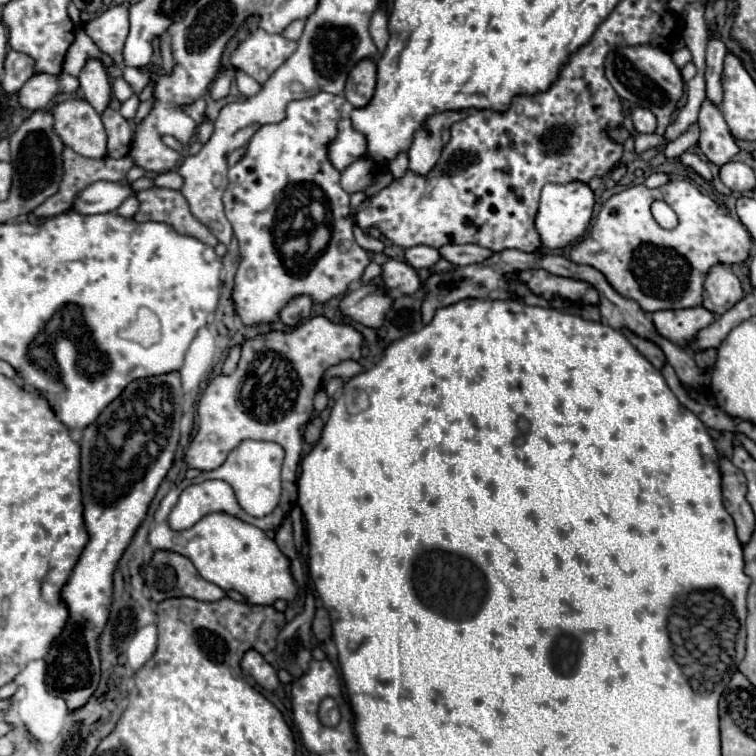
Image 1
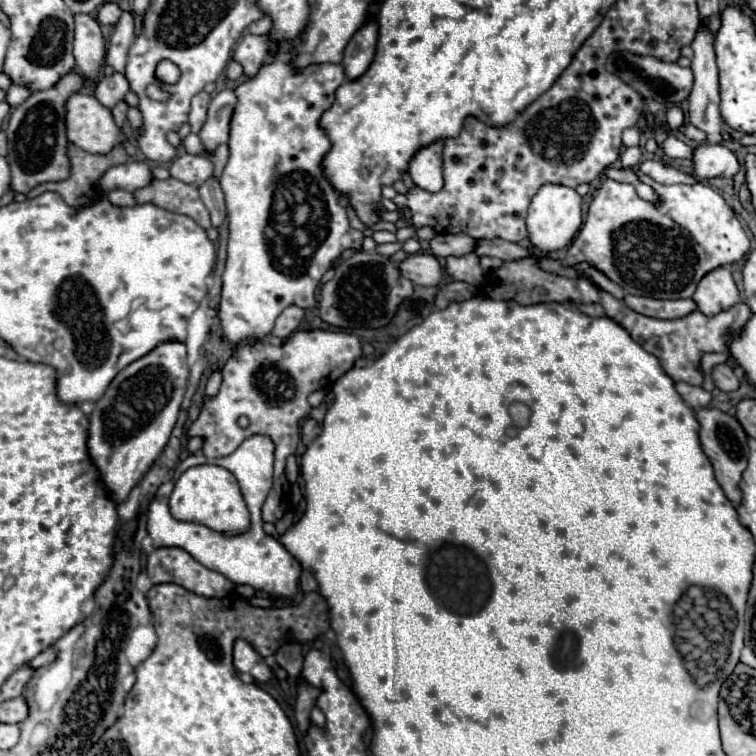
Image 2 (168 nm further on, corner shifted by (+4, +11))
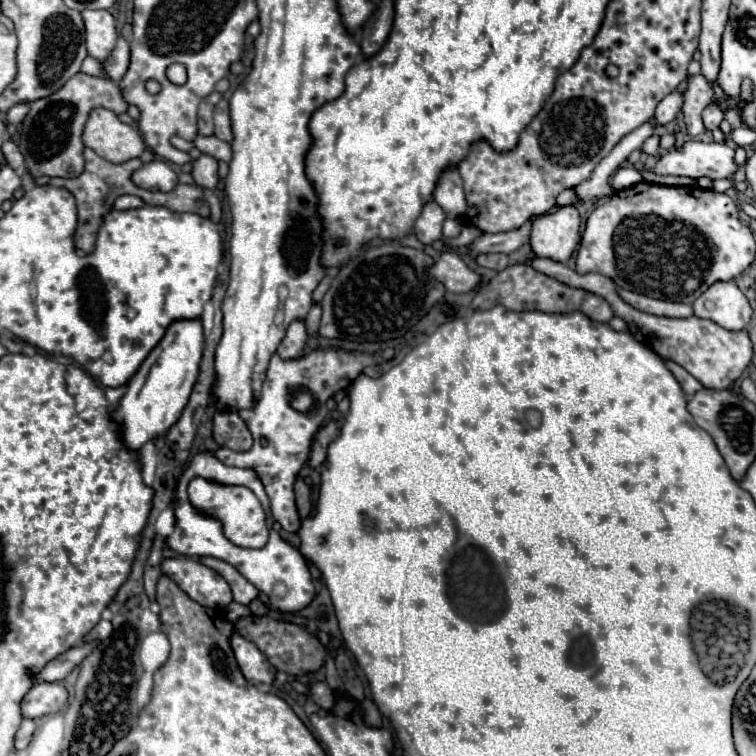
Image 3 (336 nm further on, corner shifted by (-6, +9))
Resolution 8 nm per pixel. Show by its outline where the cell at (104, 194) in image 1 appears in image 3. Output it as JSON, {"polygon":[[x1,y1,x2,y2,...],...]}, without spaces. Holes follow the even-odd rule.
{"polygon":[[152,160,132,174,132,182,146,190,168,192,176,186,176,172,164,160]]}

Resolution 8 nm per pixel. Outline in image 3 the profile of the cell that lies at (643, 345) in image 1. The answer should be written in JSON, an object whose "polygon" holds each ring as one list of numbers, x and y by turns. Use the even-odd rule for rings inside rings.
{"polygon":[[534,256,530,260,530,266,534,270,546,274,546,276,556,278,562,284,568,284,572,288,582,288,582,290,588,290,588,292,594,292,594,294,602,296,612,306,612,312,626,320,630,334,638,342,642,342,644,346,654,350,662,360,670,360,670,362,676,362,678,366,682,366,686,372,690,372,706,388,726,390,750,364,752,340,748,336,748,330,724,330,716,322,702,320,702,318,696,318,696,316,680,318,680,320,678,318,652,316,652,314,640,312,640,310,632,308,630,304,626,304,618,296,616,284,610,278,604,278,602,274,578,274,576,270,568,268,562,262,556,262,556,260,550,260,550,258,538,258,538,256]]}

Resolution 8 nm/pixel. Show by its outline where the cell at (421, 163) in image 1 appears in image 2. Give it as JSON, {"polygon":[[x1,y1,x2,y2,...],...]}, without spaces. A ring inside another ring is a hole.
{"polygon":[[434,142,414,156,410,162,410,176,414,184,426,192,440,192,444,188,442,142]]}

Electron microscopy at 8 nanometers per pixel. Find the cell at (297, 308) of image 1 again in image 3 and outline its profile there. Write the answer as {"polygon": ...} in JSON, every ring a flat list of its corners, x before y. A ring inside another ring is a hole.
{"polygon":[[294,320,294,322,288,326,286,336,284,336,284,340,280,342,280,346,278,346,276,352,278,352,282,358,298,358,298,356,302,354,302,350,304,350,306,338,308,338,308,334,306,334,306,324,304,324,304,320]]}

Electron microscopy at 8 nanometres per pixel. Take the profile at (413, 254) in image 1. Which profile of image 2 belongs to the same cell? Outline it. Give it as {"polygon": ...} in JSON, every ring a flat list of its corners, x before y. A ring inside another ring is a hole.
{"polygon":[[438,234,434,240,430,240,432,254,438,258,448,256,466,256,474,252,474,246,478,244,476,238,466,234]]}

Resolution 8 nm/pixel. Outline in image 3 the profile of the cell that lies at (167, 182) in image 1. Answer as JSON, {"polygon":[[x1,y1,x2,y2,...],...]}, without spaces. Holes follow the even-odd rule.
{"polygon":[[202,154,192,162,192,178,200,188,214,190,218,184,218,162,212,156]]}

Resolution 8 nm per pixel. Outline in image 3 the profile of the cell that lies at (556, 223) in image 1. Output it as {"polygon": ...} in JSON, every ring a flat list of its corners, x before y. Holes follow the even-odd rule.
{"polygon":[[558,206,556,212,540,216,532,224,532,234,530,234,532,252,536,256,566,262,574,254,574,250,576,250,576,246,580,242,580,224,582,224,582,218,580,218,580,214,578,214,578,210,574,206]]}

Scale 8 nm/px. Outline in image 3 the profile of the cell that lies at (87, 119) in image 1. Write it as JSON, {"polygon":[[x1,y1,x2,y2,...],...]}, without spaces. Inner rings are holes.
{"polygon":[[96,108,90,112,82,142,114,164,138,158,144,152,144,140,140,132,120,122,118,116,106,108]]}

